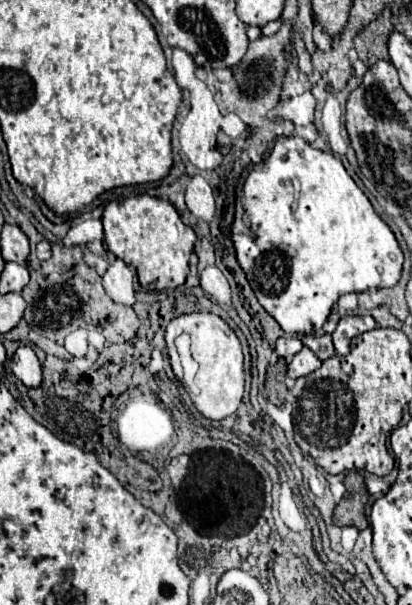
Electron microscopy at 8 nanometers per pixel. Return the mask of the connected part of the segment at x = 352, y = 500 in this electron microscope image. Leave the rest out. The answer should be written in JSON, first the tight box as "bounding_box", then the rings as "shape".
{"bounding_box":[334,471,368,529],"shape":[[[352,471],[344,479],[346,495],[336,505],[334,511],[334,523],[336,525],[354,525],[358,529],[366,529],[368,521],[364,515],[364,505],[368,501],[368,489],[364,483],[364,477],[358,471]]]}

